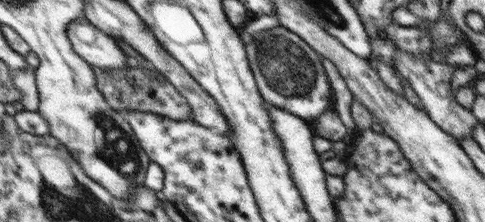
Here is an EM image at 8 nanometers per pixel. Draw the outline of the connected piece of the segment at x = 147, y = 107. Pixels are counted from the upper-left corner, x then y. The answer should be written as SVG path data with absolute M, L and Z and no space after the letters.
M92 67L92 69L95 72L96 87L113 110L118 112L125 110L151 112L173 119L173 121L196 123L187 99L181 96L161 73L153 74L135 67L128 67L121 69L121 71L101 71L99 67Z

